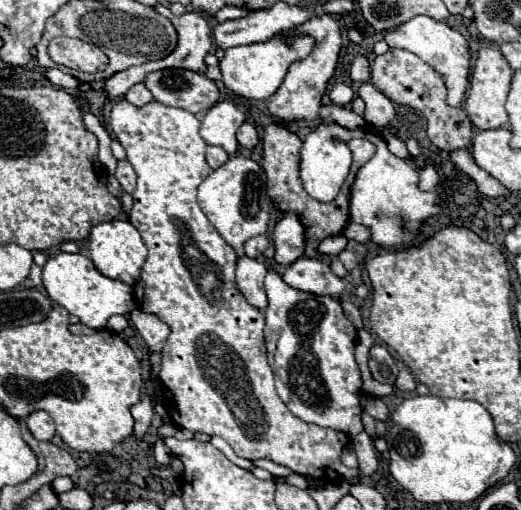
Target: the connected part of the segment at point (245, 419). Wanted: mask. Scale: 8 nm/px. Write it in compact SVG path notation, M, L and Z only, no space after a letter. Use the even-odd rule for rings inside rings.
M119 99L111 111L111 129L117 141L127 151L127 161L137 173L137 187L133 191L133 209L129 221L139 229L149 255L141 267L141 277L135 285L135 299L147 313L159 315L169 327L169 339L161 351L159 379L165 389L165 409L171 421L191 433L207 433L223 437L239 457L271 459L287 465L295 473L317 479L349 479L359 483L357 471L347 469L339 457L343 445L339 433L329 427L305 423L295 417L275 391L275 375L267 363L265 349L265 317L245 301L235 283L237 253L209 223L197 203L199 183L213 171L205 161L207 143L199 137L199 119L183 109L151 101L135 107Z

